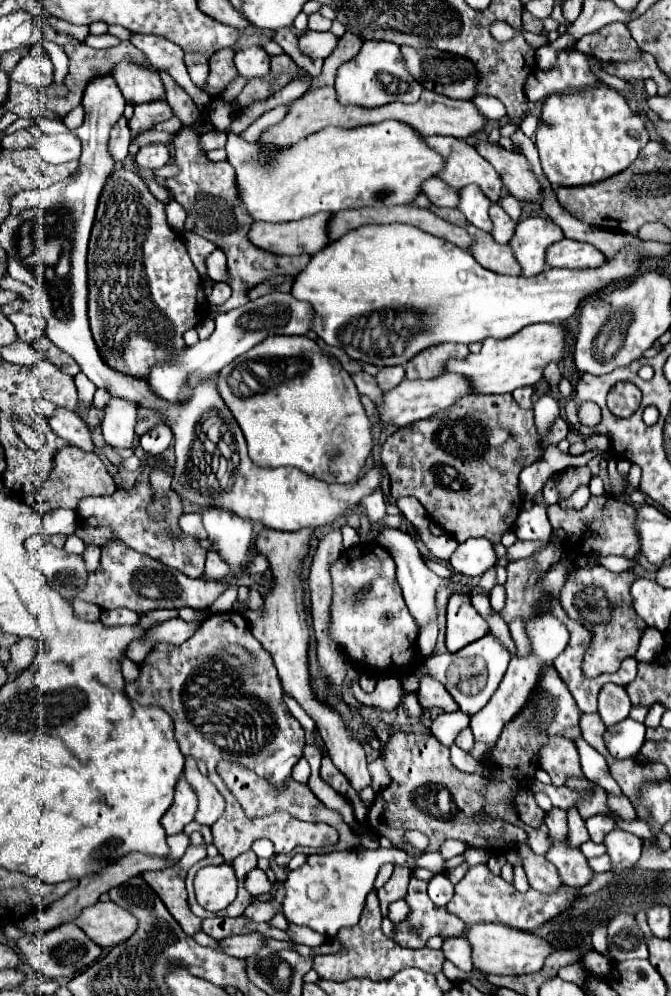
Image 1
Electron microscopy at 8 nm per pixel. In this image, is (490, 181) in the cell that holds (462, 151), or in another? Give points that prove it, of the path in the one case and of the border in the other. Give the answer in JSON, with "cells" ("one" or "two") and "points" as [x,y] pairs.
{"cells":"one","points":[[474,170]]}

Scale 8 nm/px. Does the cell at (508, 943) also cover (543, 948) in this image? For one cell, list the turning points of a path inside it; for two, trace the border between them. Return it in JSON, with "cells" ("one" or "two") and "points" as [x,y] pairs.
{"cells":"one","points":[[526,950]]}

